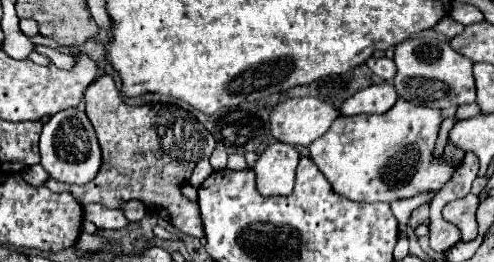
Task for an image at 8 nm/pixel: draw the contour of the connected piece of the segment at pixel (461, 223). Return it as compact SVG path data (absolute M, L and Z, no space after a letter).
M466 195L464 201L454 201L454 203L448 203L444 209L442 209L442 215L448 223L454 223L460 233L462 233L462 239L464 241L470 241L478 235L478 225L476 225L476 209L478 209L478 195Z

